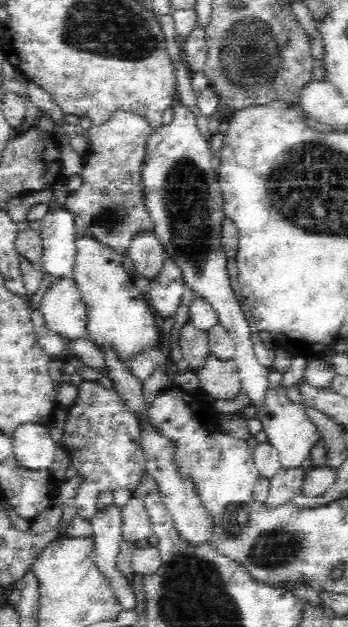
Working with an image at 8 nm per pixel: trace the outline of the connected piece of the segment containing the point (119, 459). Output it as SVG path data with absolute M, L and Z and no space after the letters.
M85 382L79 388L75 404L69 408L63 446L73 458L73 466L85 476L81 492L75 496L75 510L83 520L91 520L97 512L101 492L135 490L141 472L147 468L143 452L143 432L139 418L119 396L119 392L105 390L99 382Z

